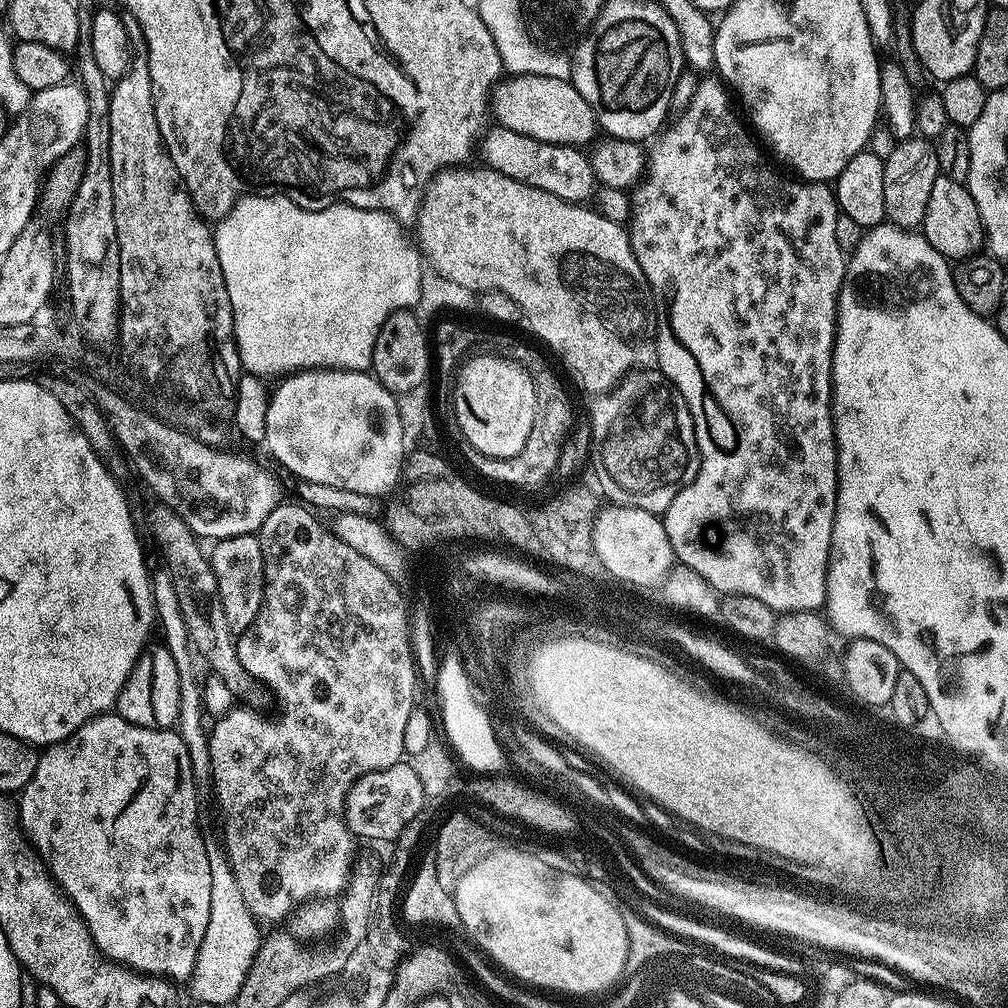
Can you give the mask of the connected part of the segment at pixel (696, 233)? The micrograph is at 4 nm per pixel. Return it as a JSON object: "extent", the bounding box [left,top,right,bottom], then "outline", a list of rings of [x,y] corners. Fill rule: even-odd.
{"extent":[630,78,846,614],"outline":[[[708,78],[699,81],[690,106],[675,119],[676,125],[659,137],[660,145],[656,149],[651,149],[646,177],[630,196],[632,249],[658,301],[656,364],[682,394],[696,427],[700,451],[700,469],[694,482],[687,484],[662,513],[664,529],[670,538],[672,551],[684,558],[686,566],[706,578],[714,591],[725,597],[745,595],[746,598],[758,598],[777,614],[814,612],[823,609],[828,599],[828,565],[832,557],[838,486],[836,426],[832,420],[832,351],[836,345],[836,311],[840,305],[846,254],[838,246],[838,238],[834,234],[838,215],[836,194],[824,182],[805,182],[799,178],[787,180],[779,176],[756,149],[757,141],[745,121],[736,117],[729,89],[719,79],[705,79]]]}

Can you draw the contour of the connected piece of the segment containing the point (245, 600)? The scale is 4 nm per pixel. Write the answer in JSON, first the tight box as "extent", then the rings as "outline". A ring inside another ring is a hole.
{"extent":[210,535,264,633],"outline":[[[259,535],[217,539],[211,546],[210,559],[214,578],[218,582],[222,610],[226,610],[226,622],[232,633],[245,632],[258,618],[264,604],[264,555]]]}

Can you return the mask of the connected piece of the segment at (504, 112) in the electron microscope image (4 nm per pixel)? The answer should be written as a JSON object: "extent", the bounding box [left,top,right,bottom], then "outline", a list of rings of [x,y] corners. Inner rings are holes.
{"extent":[497,75,598,146],"outline":[[[513,75],[505,79],[497,89],[497,102],[500,118],[498,122],[501,127],[514,130],[518,134],[526,134],[538,142],[585,146],[584,144],[591,145],[597,139],[598,113],[569,81]]]}

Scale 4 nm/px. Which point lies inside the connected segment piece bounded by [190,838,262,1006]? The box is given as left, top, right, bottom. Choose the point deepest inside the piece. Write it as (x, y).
(232, 941)

